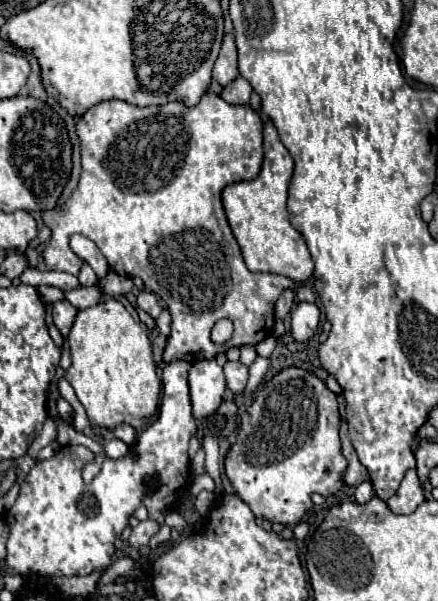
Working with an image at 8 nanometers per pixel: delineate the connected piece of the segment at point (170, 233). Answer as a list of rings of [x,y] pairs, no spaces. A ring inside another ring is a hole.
[[[206,91],[196,107],[186,107],[184,103],[178,103],[178,101],[166,103],[166,105],[160,105],[160,107],[136,107],[136,105],[130,105],[126,101],[120,101],[120,99],[110,99],[110,101],[102,101],[98,105],[90,107],[82,115],[82,119],[78,121],[76,129],[78,129],[78,137],[82,141],[82,175],[80,175],[80,183],[78,183],[76,191],[64,203],[62,211],[52,209],[52,211],[44,211],[42,213],[44,223],[52,229],[52,239],[46,245],[46,249],[44,249],[46,267],[52,271],[64,271],[78,276],[81,266],[79,266],[79,258],[75,258],[75,254],[69,246],[69,240],[70,235],[80,233],[80,235],[92,239],[98,245],[98,249],[106,257],[110,269],[114,269],[118,275],[140,277],[148,291],[158,293],[158,297],[162,297],[166,301],[168,311],[172,315],[172,331],[168,335],[168,343],[166,343],[164,353],[162,353],[162,361],[164,363],[172,363],[176,359],[184,359],[188,363],[194,363],[194,361],[200,359],[200,353],[206,359],[212,359],[218,353],[228,351],[230,347],[256,345],[262,339],[266,339],[272,333],[272,329],[274,329],[274,303],[276,303],[276,299],[280,297],[280,293],[284,289],[294,289],[296,283],[292,279],[284,277],[284,275],[252,273],[252,271],[248,271],[248,267],[244,265],[240,247],[238,247],[238,243],[236,243],[236,239],[234,239],[234,235],[230,231],[230,225],[228,225],[224,209],[222,209],[222,189],[226,185],[232,185],[232,183],[238,183],[238,181],[250,181],[250,179],[254,179],[260,173],[260,167],[262,167],[262,121],[260,121],[258,111],[254,111],[250,105],[230,105],[230,103],[222,101],[222,97],[212,93],[212,91]],[[224,317],[234,323],[234,333],[232,333],[232,337],[226,343],[218,345],[218,343],[214,343],[210,339],[210,331],[212,331],[214,323],[218,319],[224,319]]]

